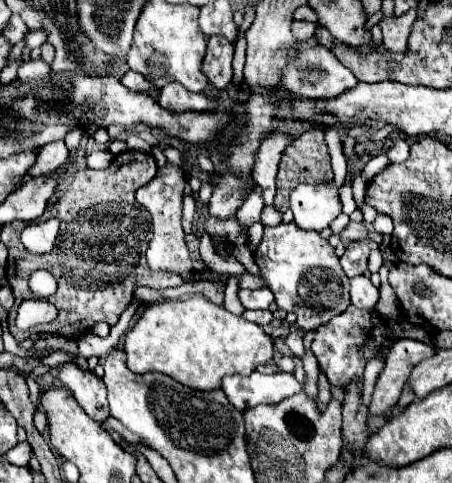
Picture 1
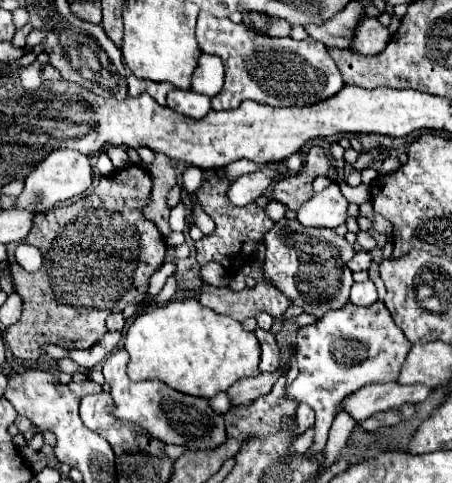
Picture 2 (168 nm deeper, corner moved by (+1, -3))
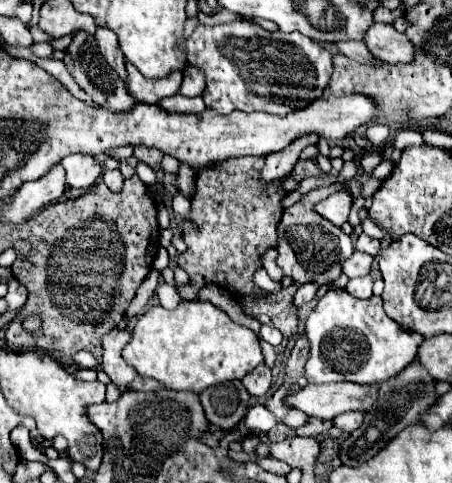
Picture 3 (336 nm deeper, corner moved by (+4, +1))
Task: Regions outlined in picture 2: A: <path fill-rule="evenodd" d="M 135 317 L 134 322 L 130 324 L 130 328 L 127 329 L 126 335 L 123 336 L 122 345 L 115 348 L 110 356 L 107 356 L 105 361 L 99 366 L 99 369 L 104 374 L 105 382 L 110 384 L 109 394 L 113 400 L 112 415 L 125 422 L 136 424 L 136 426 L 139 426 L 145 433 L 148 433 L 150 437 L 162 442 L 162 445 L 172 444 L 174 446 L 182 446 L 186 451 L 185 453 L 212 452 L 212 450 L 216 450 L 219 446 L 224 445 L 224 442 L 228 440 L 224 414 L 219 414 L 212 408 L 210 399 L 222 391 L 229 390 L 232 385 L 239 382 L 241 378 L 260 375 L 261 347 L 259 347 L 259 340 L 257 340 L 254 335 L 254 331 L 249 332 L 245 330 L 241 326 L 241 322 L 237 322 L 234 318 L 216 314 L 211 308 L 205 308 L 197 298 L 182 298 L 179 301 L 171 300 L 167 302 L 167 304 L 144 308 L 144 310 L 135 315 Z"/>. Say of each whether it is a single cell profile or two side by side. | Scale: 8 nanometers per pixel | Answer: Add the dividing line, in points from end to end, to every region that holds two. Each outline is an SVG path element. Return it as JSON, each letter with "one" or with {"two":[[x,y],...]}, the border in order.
{"A":{"two":[[122,345],[128,355],[126,373],[131,379],[156,378],[184,393],[209,399]]}}

